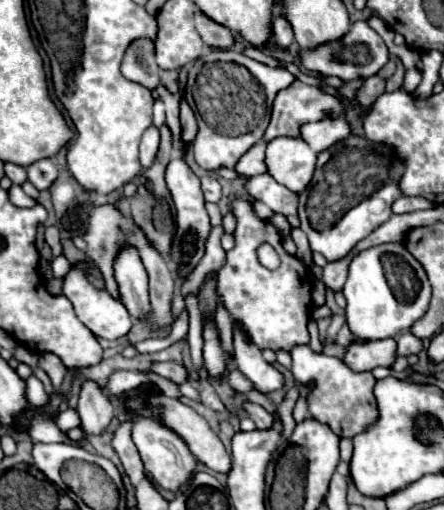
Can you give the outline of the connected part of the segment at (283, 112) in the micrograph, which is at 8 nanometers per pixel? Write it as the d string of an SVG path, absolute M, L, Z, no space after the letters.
M295 81L287 89L279 91L279 95L275 97L271 121L263 135L263 141L269 143L277 137L301 137L301 127L305 123L315 123L315 121L323 121L323 119L339 119L345 115L347 115L347 105L337 95L331 95L321 87L311 87L301 81Z

